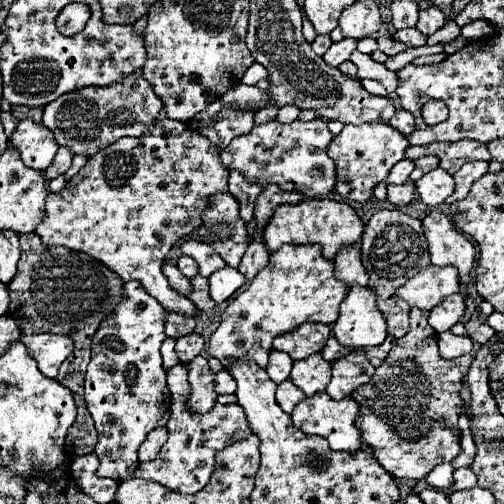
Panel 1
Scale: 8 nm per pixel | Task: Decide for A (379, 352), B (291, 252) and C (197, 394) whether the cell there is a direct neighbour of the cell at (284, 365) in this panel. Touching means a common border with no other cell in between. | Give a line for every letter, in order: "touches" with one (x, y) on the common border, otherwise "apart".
A: apart
B: touches (267, 358)
C: apart

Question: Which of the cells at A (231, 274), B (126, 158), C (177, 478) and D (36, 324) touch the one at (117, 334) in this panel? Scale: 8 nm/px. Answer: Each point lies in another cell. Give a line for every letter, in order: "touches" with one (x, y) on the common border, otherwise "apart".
A: apart
B: touches (148, 293)
C: touches (170, 398)
D: touches (87, 367)

